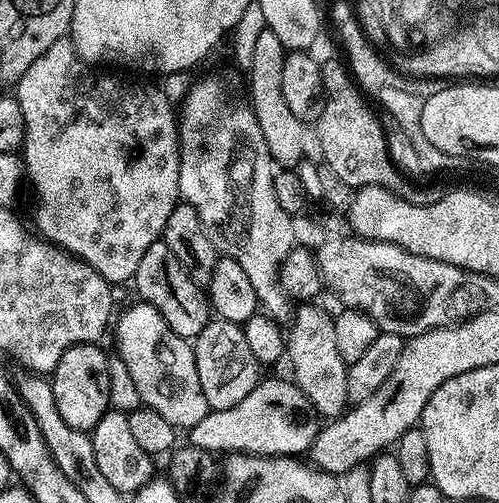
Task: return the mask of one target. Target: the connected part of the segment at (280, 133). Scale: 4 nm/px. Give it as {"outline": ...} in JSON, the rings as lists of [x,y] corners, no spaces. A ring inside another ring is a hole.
{"outline":[[[269,29],[263,30],[253,47],[253,60],[250,66],[246,67],[247,90],[251,111],[257,116],[257,125],[261,127],[261,136],[265,136],[265,144],[269,148],[269,156],[276,167],[291,166],[298,167],[304,161],[303,137],[309,134],[308,127],[289,108],[281,89],[281,75],[285,69],[285,60],[289,51],[273,36]]]}

